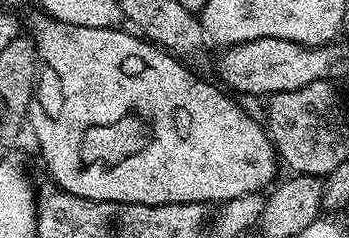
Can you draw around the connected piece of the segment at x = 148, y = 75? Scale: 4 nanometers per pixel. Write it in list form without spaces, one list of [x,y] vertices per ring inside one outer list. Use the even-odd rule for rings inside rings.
[[[38,17],[32,20],[31,31],[29,31],[30,37],[35,43],[37,55],[37,77],[33,105],[29,115],[29,126],[30,129],[35,129],[39,150],[43,153],[48,168],[51,169],[50,177],[55,185],[61,187],[62,190],[68,190],[73,196],[81,196],[98,202],[132,202],[146,206],[164,206],[170,202],[201,202],[204,204],[216,202],[216,204],[222,204],[242,194],[266,191],[276,181],[277,155],[266,129],[260,123],[258,126],[214,81],[211,83],[206,82],[203,78],[198,78],[193,71],[186,70],[183,67],[186,65],[175,55],[167,53],[166,50],[156,46],[154,42],[147,41],[138,33],[126,34],[123,28],[110,26],[89,28],[77,24],[65,24],[56,18]]]

